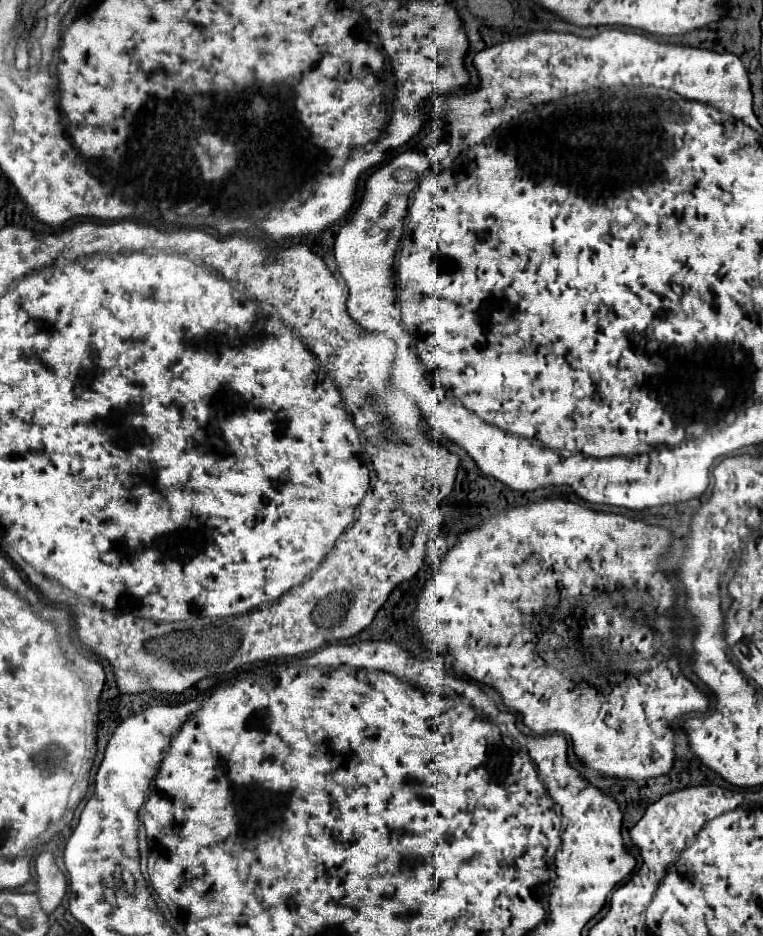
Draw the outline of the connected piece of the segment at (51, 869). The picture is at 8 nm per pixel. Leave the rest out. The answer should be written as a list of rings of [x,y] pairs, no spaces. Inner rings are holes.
[[[44,851],[36,859],[36,875],[38,875],[38,895],[40,895],[40,905],[46,913],[52,913],[64,893],[66,893],[66,877],[58,869],[54,855],[50,851]]]

